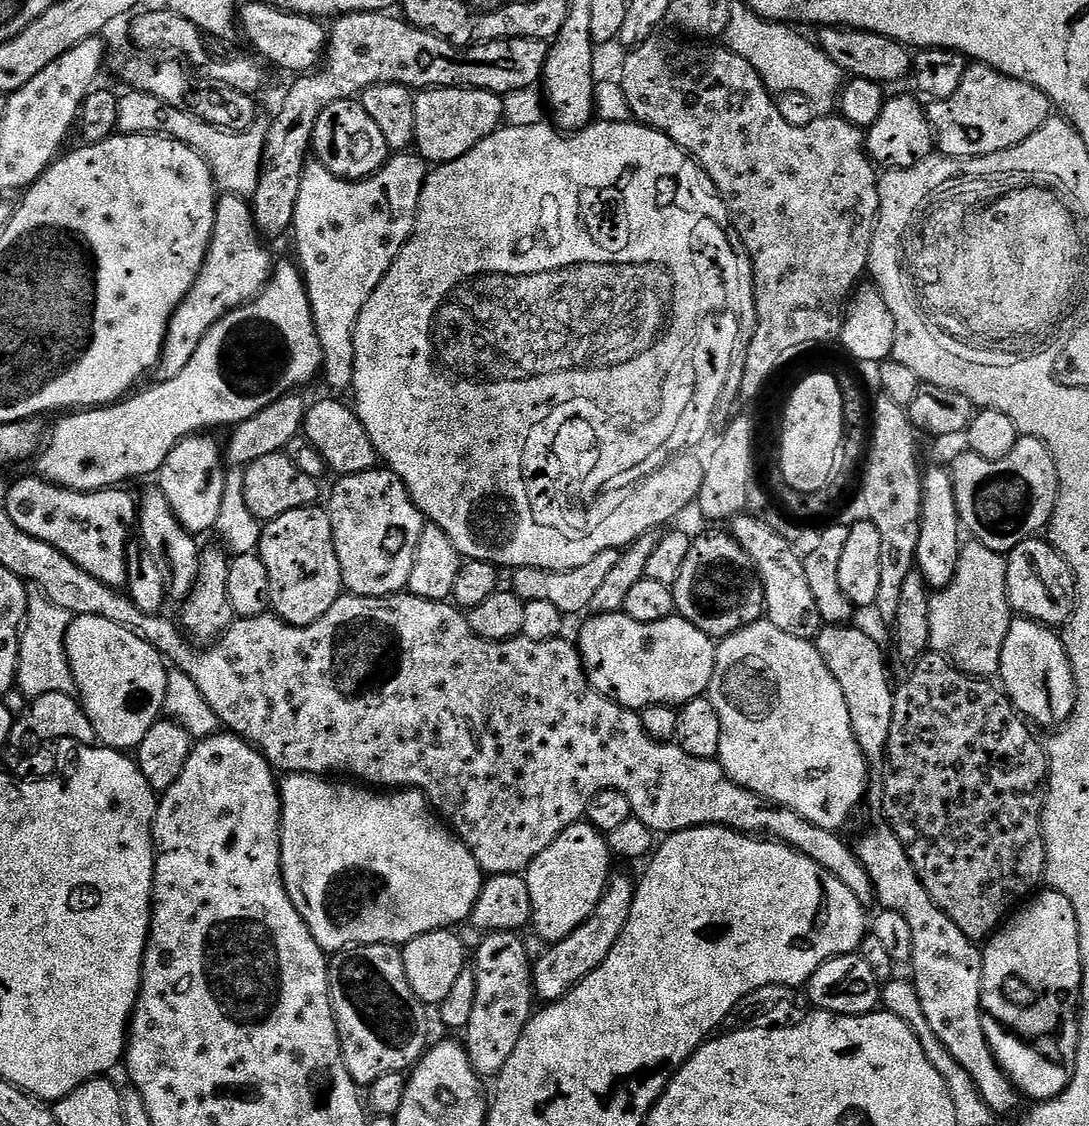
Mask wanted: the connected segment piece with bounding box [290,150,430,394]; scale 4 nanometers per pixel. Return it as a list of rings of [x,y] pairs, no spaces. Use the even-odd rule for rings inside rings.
[[[412,150],[393,155],[380,169],[378,178],[367,180],[343,180],[340,176],[330,174],[330,170],[326,170],[326,166],[318,162],[308,162],[304,165],[302,188],[298,190],[298,202],[290,232],[291,235],[296,235],[296,252],[300,255],[298,267],[304,277],[318,342],[324,355],[322,380],[336,391],[333,393],[344,394],[340,392],[347,393],[351,389],[354,378],[352,339],[358,314],[362,306],[366,306],[370,294],[374,294],[378,282],[382,282],[382,278],[390,270],[394,258],[398,258],[398,254],[412,237],[412,231],[416,229],[422,186],[429,171],[428,161]]]

